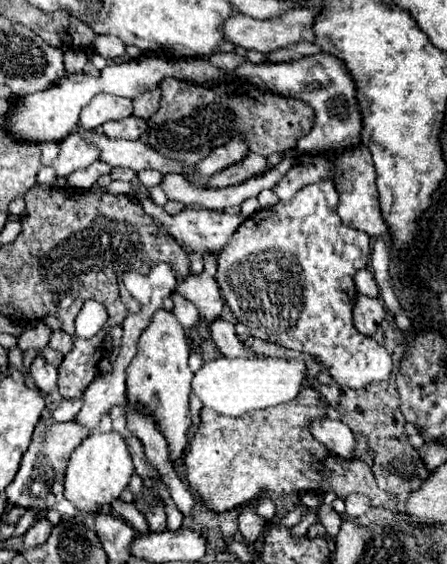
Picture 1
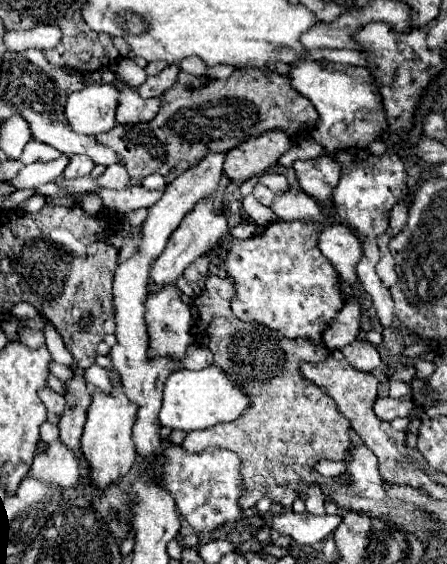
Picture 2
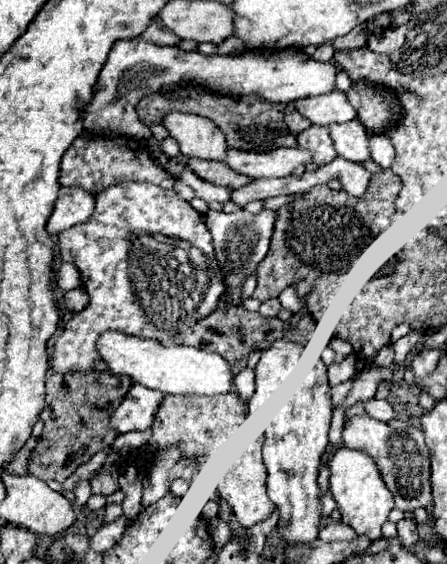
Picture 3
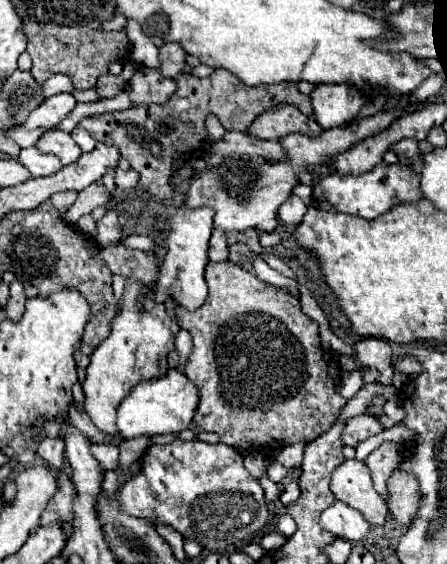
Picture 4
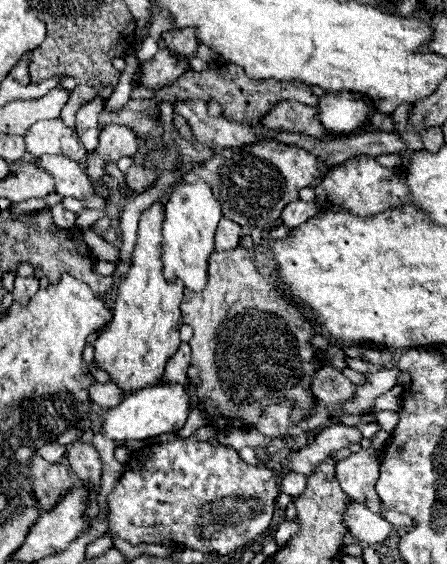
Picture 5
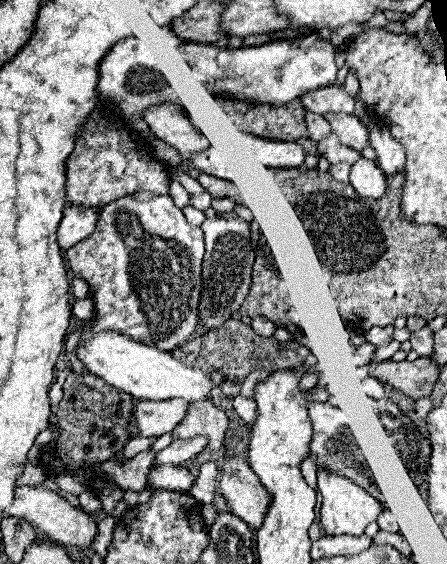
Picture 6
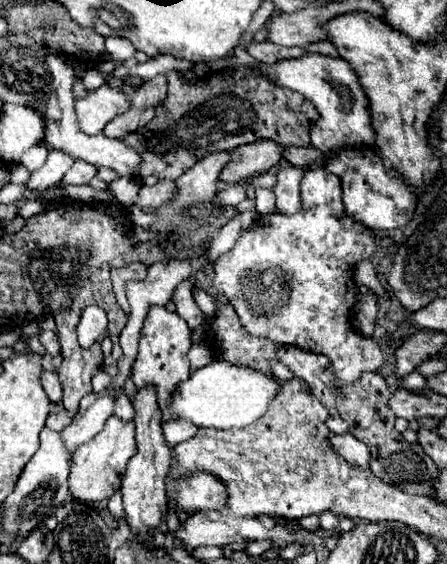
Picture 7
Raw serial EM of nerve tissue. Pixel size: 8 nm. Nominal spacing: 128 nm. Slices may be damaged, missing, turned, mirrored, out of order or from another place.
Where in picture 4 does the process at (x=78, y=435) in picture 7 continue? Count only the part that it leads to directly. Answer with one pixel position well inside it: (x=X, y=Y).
(x=36, y=485)

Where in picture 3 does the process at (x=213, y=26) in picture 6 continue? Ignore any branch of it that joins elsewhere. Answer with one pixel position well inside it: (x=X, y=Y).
(x=153, y=33)

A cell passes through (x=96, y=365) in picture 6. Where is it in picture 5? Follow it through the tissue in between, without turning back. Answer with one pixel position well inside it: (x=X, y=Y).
(x=164, y=408)

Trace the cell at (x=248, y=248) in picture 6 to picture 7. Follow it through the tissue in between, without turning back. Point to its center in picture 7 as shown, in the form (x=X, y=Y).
(x=127, y=188)

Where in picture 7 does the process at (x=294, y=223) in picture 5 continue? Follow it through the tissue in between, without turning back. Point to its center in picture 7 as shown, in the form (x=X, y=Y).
(x=265, y=199)

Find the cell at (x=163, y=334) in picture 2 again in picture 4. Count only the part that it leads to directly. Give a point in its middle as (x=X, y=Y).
(x=181, y=279)

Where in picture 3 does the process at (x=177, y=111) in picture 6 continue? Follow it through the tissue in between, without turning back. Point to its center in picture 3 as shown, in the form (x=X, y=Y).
(x=199, y=138)

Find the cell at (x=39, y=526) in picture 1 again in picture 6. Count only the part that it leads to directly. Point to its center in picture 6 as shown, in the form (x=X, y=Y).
(x=388, y=520)

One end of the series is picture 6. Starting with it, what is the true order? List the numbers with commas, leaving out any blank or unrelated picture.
6, 3, 1, 7, 2, 4, 5

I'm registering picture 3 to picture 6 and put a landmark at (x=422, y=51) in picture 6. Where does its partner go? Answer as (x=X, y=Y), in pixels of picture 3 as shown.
(x=403, y=55)

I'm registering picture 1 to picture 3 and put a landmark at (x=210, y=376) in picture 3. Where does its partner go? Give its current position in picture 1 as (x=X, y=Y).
(x=232, y=383)

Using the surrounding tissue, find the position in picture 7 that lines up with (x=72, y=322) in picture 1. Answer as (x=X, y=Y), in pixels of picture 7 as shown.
(x=73, y=325)

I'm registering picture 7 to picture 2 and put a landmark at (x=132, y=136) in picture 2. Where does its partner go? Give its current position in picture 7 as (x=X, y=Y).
(x=130, y=136)

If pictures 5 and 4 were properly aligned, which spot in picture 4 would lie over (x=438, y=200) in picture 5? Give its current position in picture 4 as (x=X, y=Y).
(x=442, y=205)

